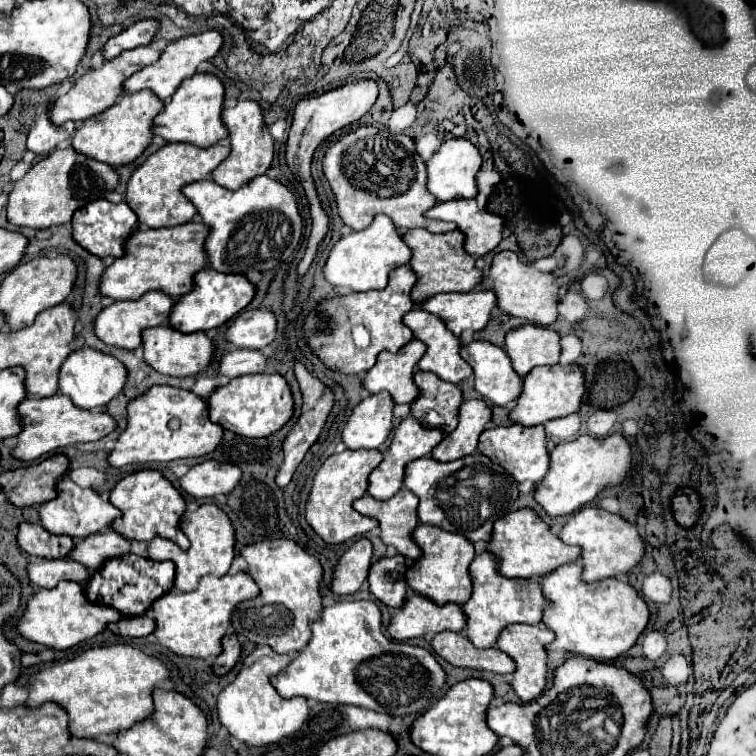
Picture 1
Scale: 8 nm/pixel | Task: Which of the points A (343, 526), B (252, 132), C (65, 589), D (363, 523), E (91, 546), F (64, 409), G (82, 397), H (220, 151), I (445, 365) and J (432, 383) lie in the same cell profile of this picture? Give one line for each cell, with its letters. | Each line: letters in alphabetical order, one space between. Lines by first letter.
A D
B
C
E
F
G
H
I
J

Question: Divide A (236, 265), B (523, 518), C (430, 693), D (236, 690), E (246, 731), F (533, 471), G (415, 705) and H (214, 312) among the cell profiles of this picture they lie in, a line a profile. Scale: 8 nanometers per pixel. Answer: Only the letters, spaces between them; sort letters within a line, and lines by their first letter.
A
B
C G
D E
F
H

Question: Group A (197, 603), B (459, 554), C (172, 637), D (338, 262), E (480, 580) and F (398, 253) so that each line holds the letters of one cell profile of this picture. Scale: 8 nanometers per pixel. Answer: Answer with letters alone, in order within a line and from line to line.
A C
B
D F
E

